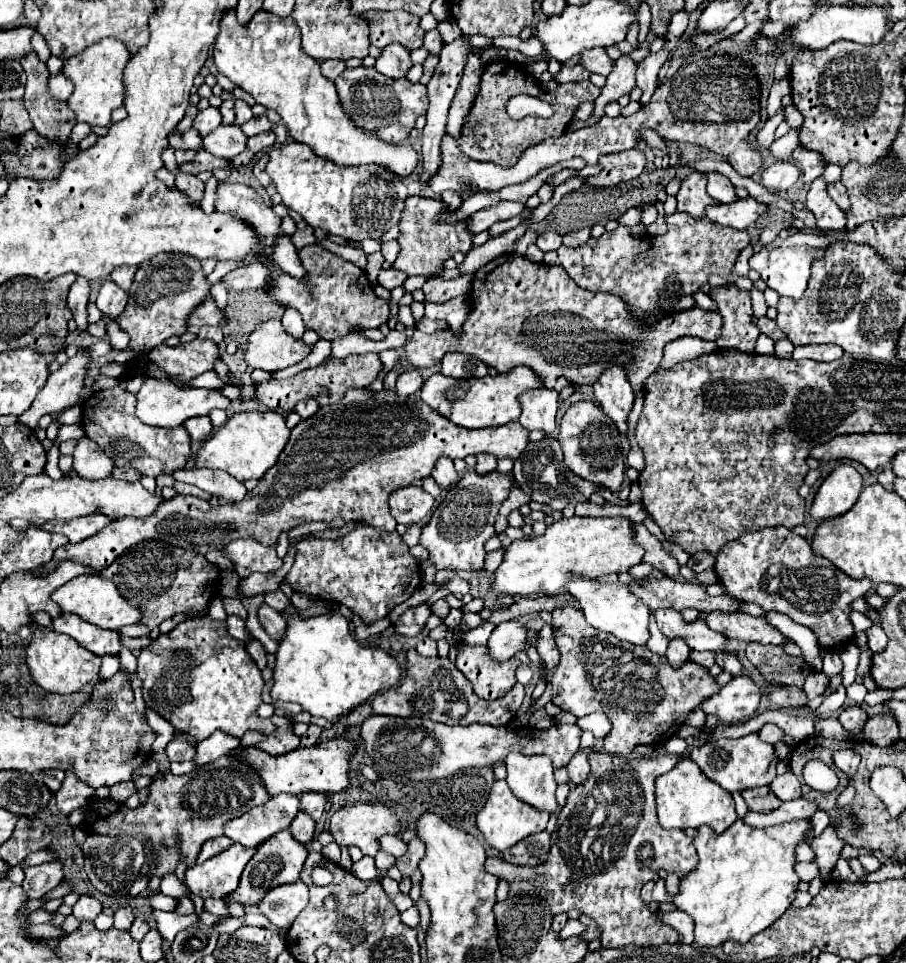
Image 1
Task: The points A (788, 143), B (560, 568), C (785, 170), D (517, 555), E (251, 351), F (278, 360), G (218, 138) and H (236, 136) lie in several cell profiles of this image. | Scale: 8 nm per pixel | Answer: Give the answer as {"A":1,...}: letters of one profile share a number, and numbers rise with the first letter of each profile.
{"A":1,"B":2,"C":3,"D":2,"E":4,"F":4,"G":5,"H":5}

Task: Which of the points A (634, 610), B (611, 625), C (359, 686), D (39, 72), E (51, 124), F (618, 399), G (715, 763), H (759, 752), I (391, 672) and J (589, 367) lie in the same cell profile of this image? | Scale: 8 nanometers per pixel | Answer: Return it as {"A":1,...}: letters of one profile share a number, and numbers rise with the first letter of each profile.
{"A":1,"B":1,"C":2,"D":3,"E":3,"F":4,"G":5,"H":5,"I":2,"J":6}

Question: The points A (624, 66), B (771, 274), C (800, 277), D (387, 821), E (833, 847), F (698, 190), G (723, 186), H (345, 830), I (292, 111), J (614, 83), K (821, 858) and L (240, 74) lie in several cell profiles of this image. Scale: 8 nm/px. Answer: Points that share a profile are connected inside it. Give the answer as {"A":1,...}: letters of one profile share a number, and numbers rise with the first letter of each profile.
{"A":1,"B":2,"C":2,"D":3,"E":4,"F":5,"G":6,"H":3,"I":7,"J":1,"K":4,"L":7}

